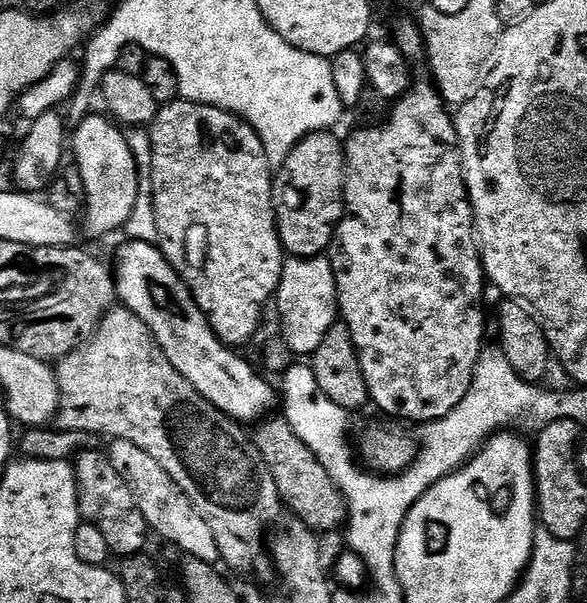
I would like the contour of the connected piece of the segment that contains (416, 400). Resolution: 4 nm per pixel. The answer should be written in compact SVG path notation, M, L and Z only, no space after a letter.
M426 81L418 85L410 86L409 90L392 104L391 110L388 112L387 118L378 122L376 126L362 126L357 129L353 136L348 140L344 140L343 146L345 148L345 218L337 224L337 233L335 242L331 247L331 262L333 265L333 272L335 273L335 281L337 282L337 306L339 308L340 318L347 325L347 329L353 338L353 344L357 350L357 356L361 362L363 369L363 377L367 381L367 389L369 390L369 398L372 406L378 407L385 415L394 415L397 419L414 419L417 425L424 425L431 422L432 419L442 419L447 417L447 413L451 413L451 409L455 409L455 405L459 405L459 401L463 401L463 397L467 397L467 389L471 389L471 381L475 373L475 365L479 361L483 350L485 339L485 315L481 312L481 294L487 288L487 280L485 278L485 269L481 266L481 252L475 234L473 225L473 207L469 204L469 194L465 188L465 174L461 168L461 148L457 145L457 124L454 116L447 112L447 104L441 95L437 92L436 86L432 82Z

